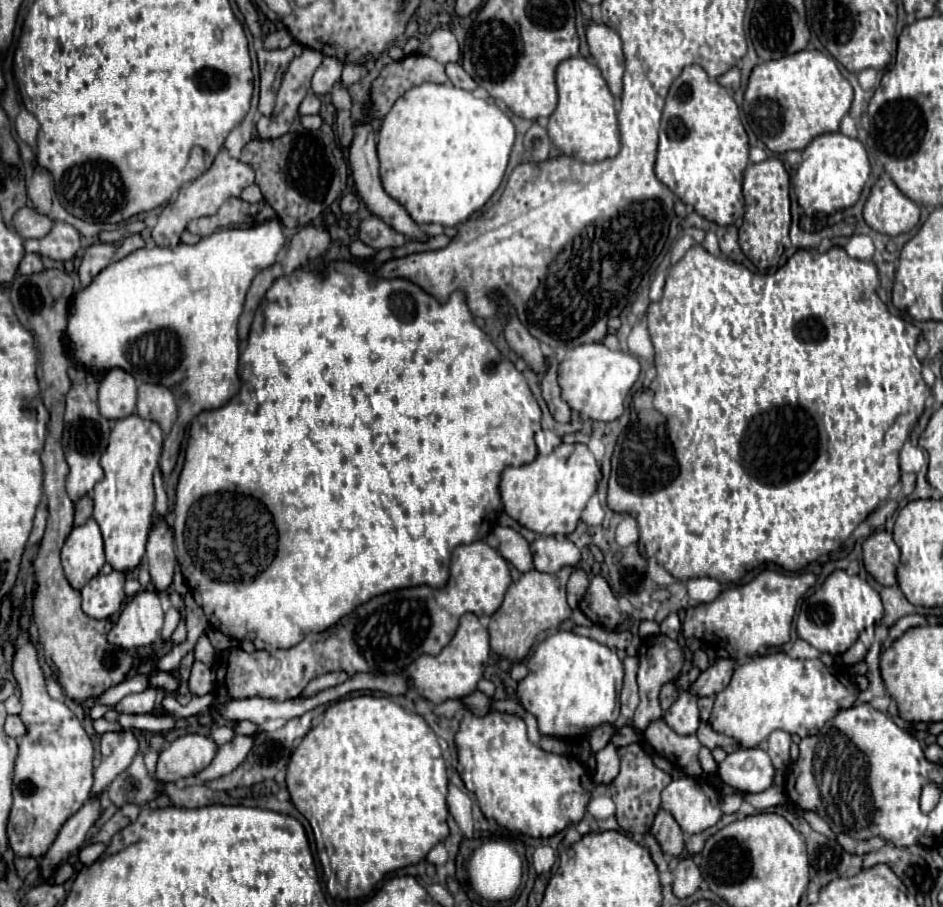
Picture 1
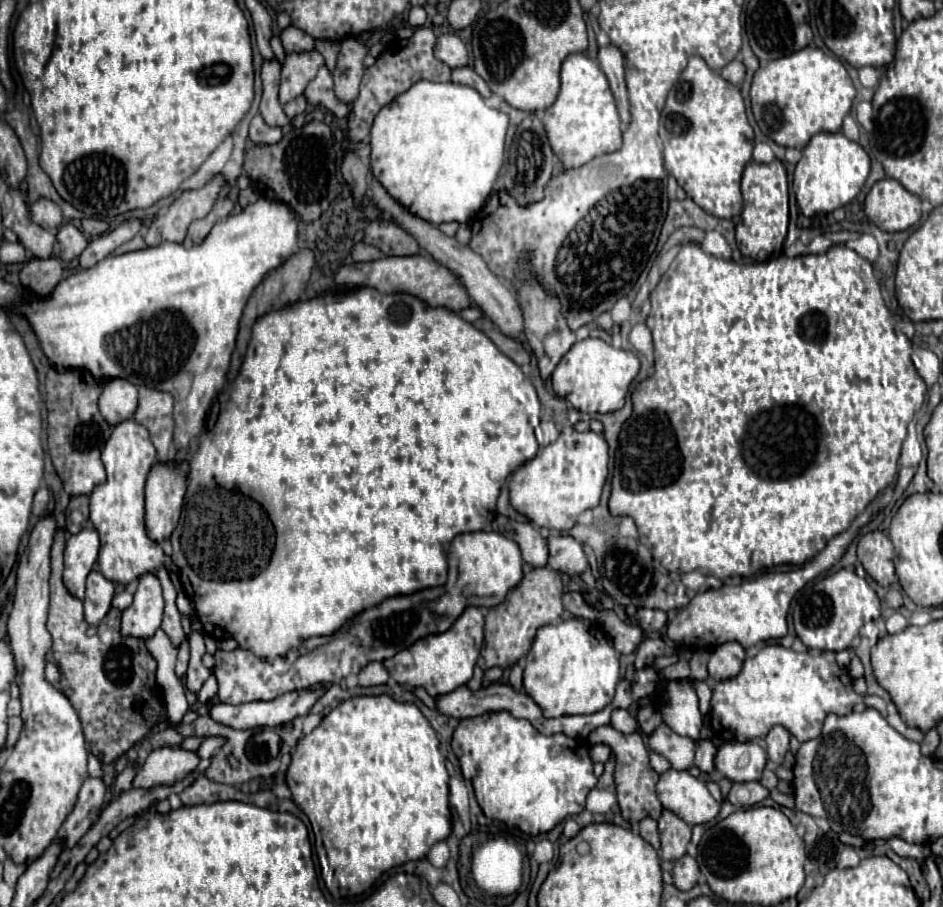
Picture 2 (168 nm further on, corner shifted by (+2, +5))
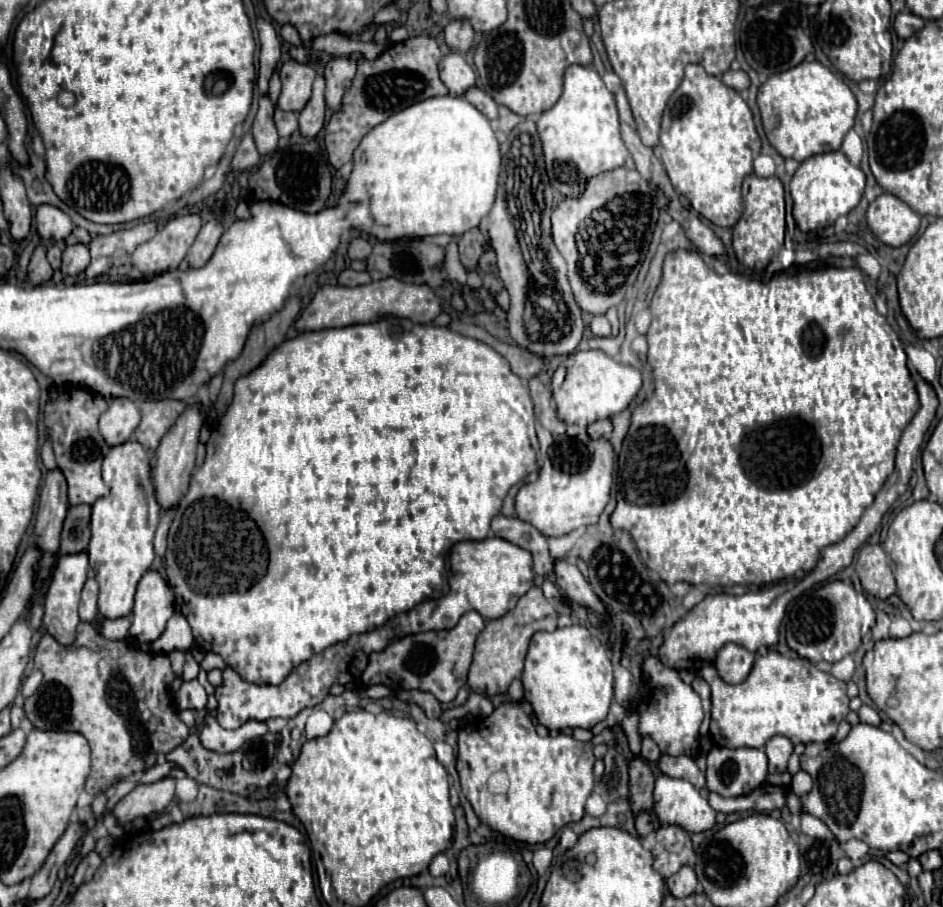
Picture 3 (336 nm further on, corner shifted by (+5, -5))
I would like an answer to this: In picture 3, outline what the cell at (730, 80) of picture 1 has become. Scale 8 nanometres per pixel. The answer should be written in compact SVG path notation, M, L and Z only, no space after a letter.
M740 69L740 71L726 71L724 77L722 77L722 81L724 81L728 87L736 89L736 91L744 91L744 89L748 89L748 85L750 85L750 79L748 79L748 75L746 75L742 69Z

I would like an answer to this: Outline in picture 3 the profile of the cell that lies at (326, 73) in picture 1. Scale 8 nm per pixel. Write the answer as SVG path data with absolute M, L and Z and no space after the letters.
M318 75L316 81L314 81L314 87L312 87L312 99L306 103L306 107L298 115L300 133L304 137L314 137L324 125L324 117L326 117L324 89L326 89L324 75Z

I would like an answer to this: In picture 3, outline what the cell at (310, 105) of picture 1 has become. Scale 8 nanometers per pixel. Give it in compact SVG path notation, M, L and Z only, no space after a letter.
M276 109L274 121L276 121L278 133L280 133L282 137L288 137L288 135L292 135L292 133L298 129L298 115L296 115L296 113L286 113L286 111Z

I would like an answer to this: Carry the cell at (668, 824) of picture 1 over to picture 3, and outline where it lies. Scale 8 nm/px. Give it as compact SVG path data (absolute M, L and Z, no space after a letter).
M662 825L656 831L656 847L652 849L654 857L654 869L670 877L674 875L682 865L686 865L688 857L694 853L690 843L690 833L676 825Z

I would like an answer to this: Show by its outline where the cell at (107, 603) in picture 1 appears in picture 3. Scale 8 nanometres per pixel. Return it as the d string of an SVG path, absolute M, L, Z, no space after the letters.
M88 579L82 589L82 603L80 603L80 619L82 621L96 621L98 617L98 583L96 579Z

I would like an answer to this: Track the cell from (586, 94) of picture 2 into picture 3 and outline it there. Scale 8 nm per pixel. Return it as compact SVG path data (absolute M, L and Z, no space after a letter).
M570 65L566 69L564 91L558 103L540 115L538 135L544 147L546 173L552 187L562 195L580 195L590 177L622 167L628 159L628 149L620 139L614 95L592 67Z

